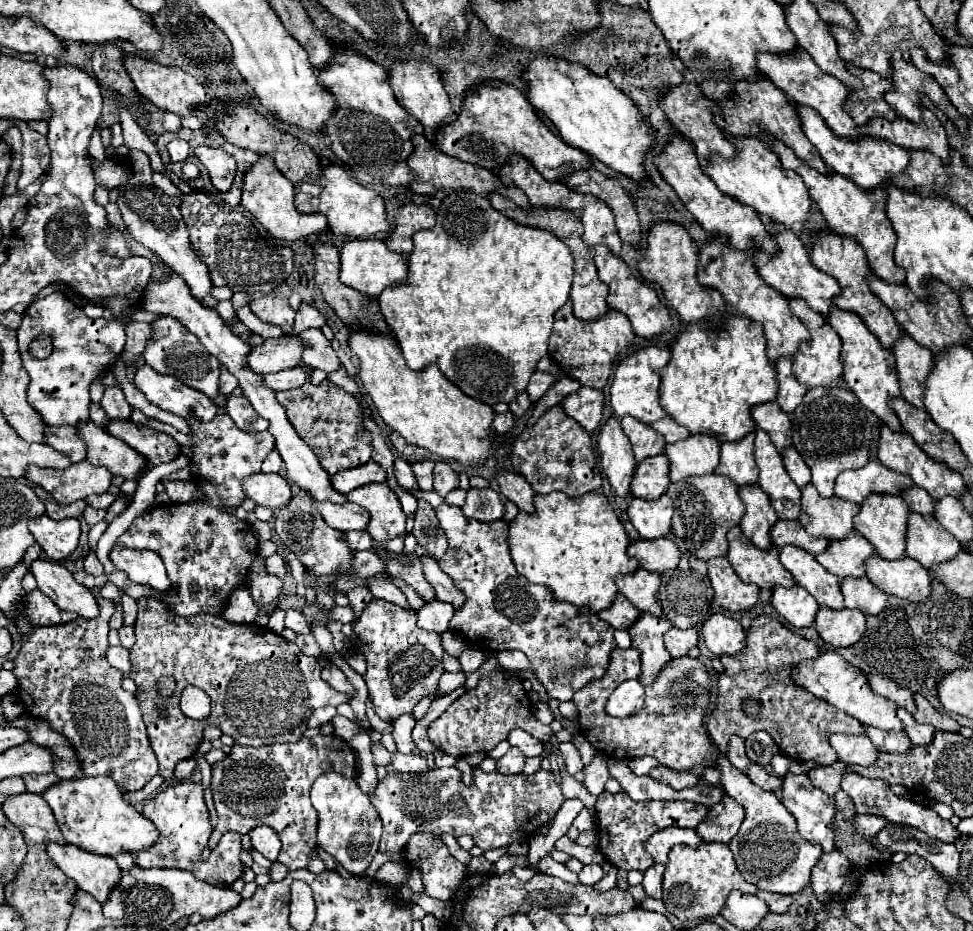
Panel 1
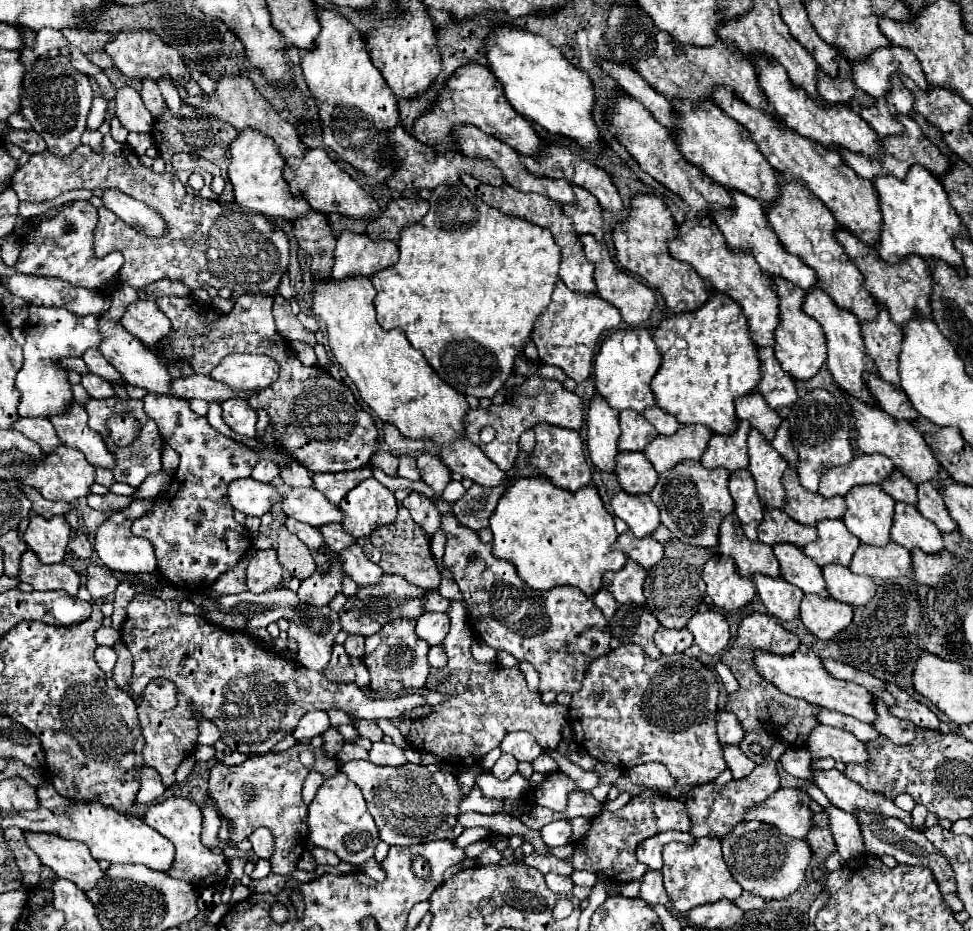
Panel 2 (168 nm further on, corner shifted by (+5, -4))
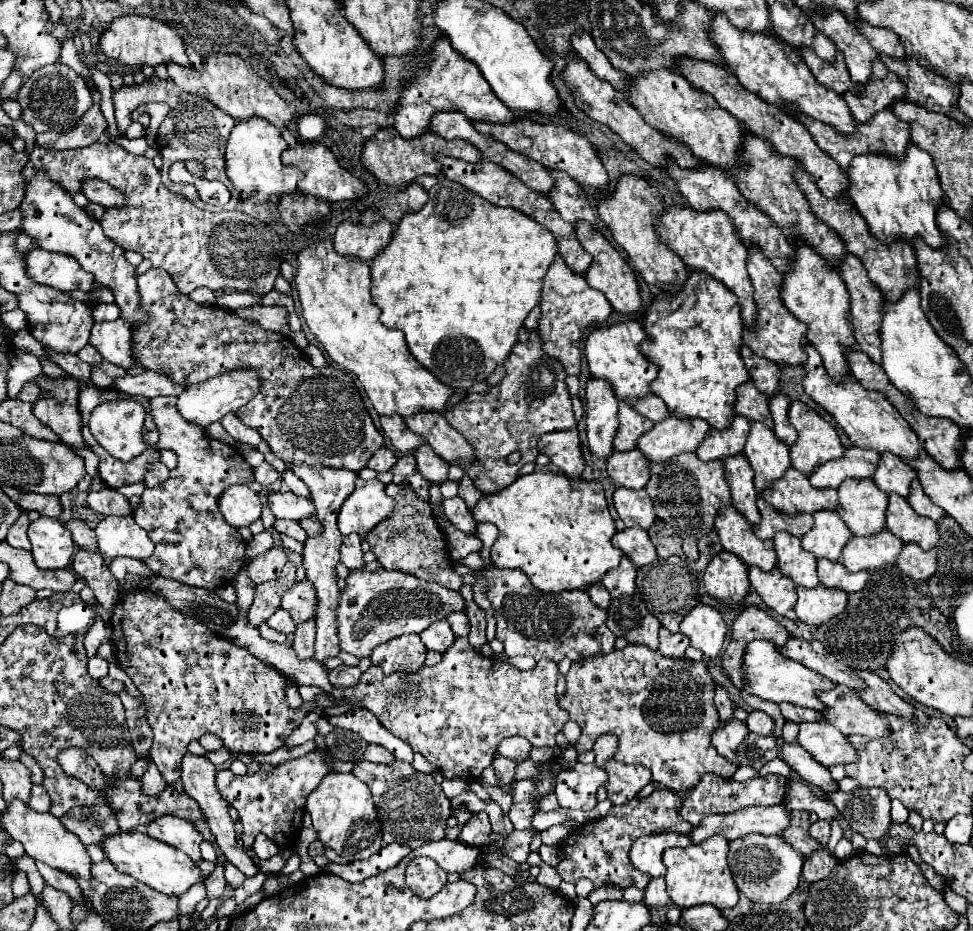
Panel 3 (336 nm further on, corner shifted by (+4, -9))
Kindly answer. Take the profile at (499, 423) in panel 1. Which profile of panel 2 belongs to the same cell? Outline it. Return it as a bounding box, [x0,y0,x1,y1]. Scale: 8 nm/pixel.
[466,357,584,471]

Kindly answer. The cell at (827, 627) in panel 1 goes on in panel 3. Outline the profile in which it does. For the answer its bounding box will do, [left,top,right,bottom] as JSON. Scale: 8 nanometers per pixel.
[793,584,847,624]

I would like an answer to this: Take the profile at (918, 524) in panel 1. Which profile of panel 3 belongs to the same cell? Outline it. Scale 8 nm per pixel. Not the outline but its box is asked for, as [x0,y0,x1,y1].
[885,494,939,550]

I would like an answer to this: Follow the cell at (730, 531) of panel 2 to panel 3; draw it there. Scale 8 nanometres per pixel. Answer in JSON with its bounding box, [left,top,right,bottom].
[715,506,777,570]

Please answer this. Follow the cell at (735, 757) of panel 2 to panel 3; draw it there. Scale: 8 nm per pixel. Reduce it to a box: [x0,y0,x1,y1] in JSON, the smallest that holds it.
[713,718,749,764]

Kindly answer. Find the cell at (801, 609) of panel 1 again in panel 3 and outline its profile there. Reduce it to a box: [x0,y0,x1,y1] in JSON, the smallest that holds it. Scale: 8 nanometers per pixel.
[749,566,795,616]

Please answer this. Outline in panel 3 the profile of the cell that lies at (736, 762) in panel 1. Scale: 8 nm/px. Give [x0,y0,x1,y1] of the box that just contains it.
[715,684,733,722]

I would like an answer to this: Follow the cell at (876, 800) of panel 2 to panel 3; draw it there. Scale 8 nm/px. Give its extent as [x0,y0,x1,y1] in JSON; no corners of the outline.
[781,742,837,792]

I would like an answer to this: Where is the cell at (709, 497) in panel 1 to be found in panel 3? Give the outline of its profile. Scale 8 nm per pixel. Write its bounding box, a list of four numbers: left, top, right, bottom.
[645,452,731,560]

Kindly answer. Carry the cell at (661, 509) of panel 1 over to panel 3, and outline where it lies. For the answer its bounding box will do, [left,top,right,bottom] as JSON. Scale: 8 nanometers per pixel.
[613,486,657,530]

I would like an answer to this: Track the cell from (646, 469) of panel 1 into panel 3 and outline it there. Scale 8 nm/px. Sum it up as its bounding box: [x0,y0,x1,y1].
[607,450,649,490]

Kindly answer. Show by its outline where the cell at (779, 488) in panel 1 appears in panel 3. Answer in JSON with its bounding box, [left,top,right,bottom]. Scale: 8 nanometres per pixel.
[743,422,791,494]

